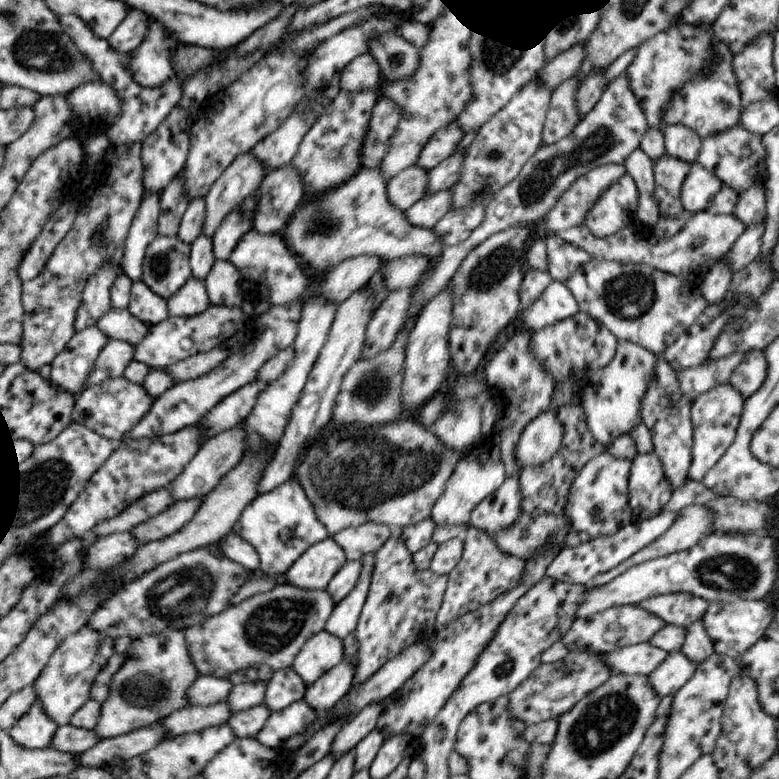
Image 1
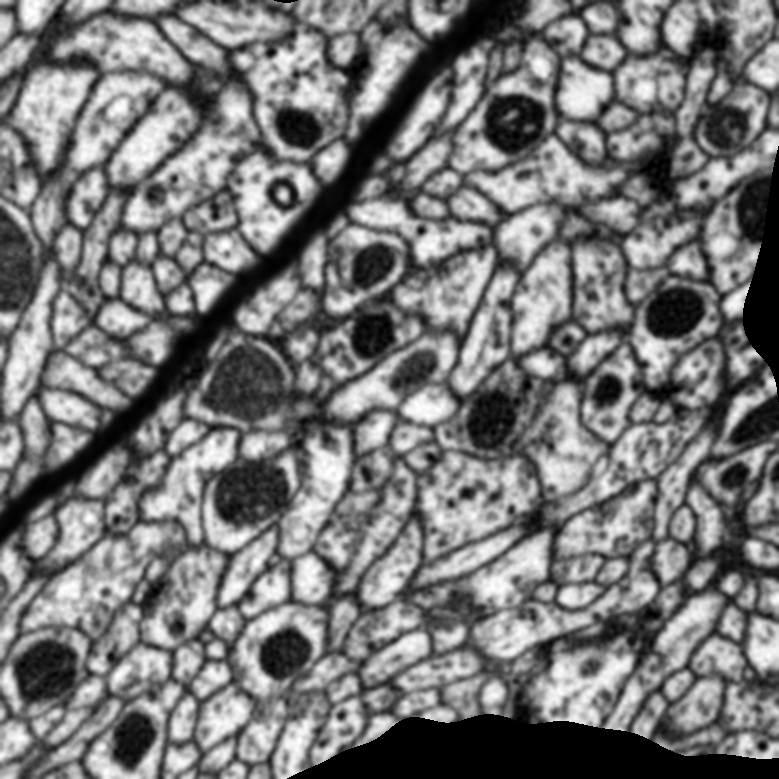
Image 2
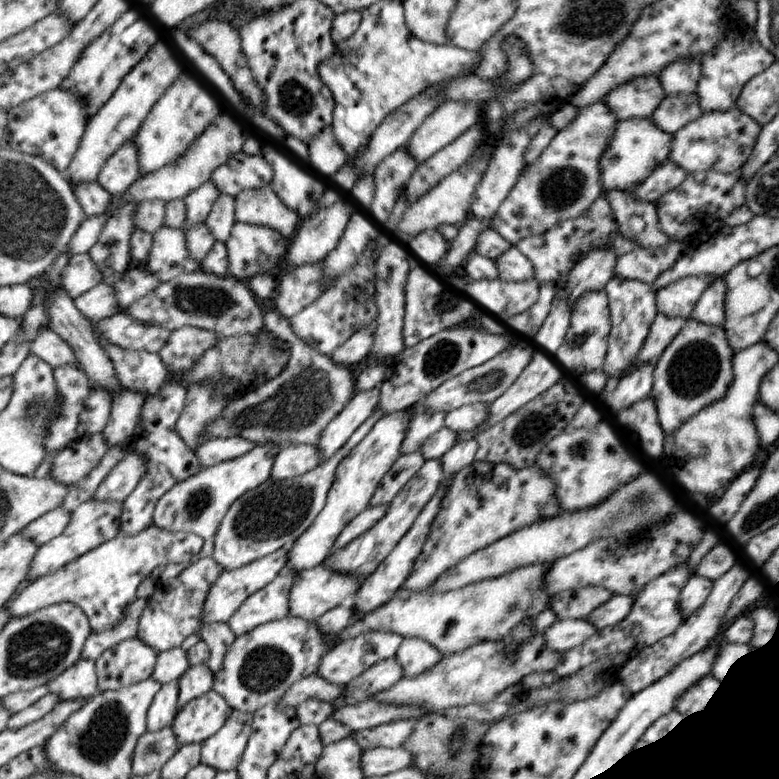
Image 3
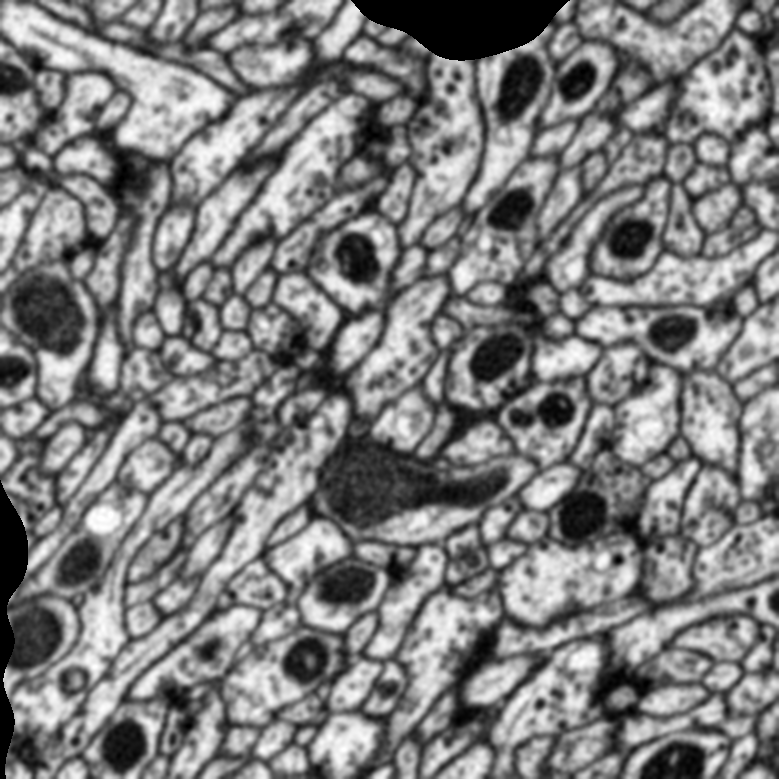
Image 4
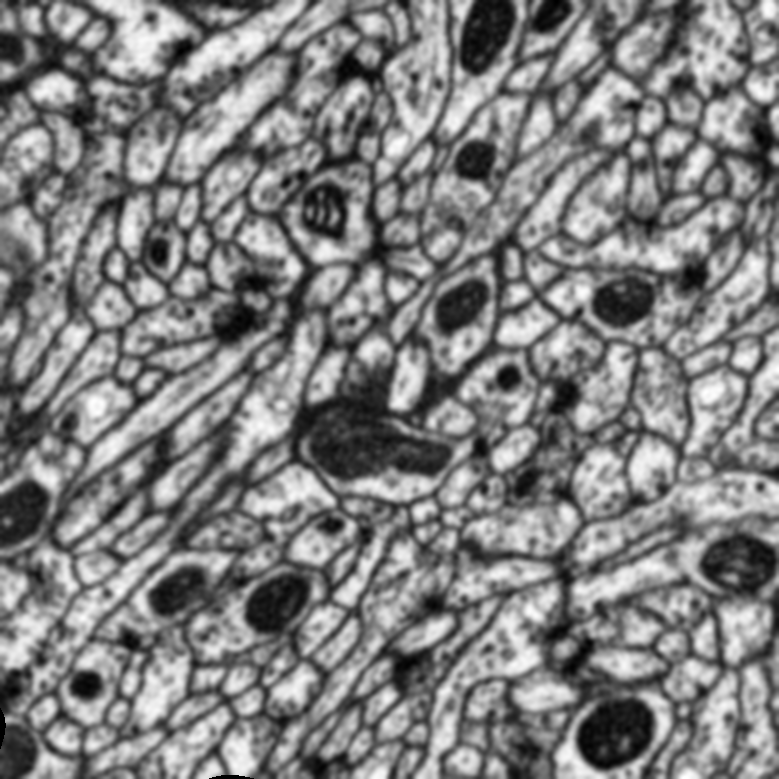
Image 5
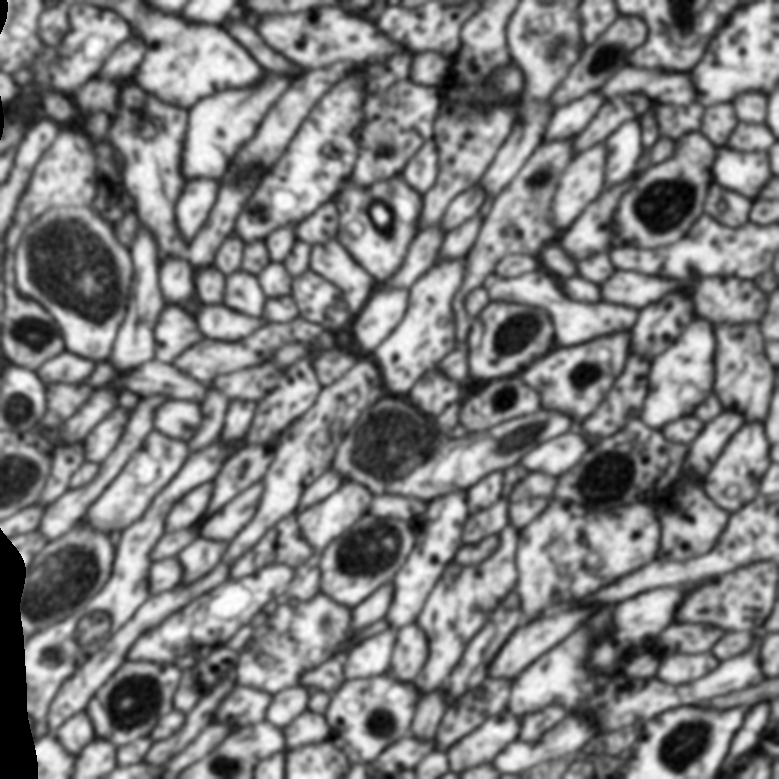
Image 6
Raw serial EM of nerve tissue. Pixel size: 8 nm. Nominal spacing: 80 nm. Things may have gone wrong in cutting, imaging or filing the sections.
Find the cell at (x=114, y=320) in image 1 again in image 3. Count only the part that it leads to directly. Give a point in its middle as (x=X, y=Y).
(x=82, y=276)

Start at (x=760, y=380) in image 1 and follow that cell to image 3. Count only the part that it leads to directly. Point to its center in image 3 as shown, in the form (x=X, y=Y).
(x=709, y=310)

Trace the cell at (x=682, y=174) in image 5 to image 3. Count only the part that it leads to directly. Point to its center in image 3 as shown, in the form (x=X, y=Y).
(x=639, y=150)

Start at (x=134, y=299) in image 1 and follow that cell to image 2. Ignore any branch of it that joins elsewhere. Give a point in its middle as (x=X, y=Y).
(x=117, y=318)

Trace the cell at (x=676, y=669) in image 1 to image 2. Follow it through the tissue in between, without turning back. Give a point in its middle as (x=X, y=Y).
(x=671, y=560)

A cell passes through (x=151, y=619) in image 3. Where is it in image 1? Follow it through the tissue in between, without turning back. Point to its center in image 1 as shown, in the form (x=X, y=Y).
(x=269, y=630)

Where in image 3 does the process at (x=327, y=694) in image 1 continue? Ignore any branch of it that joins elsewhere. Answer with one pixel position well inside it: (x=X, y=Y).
(x=313, y=594)

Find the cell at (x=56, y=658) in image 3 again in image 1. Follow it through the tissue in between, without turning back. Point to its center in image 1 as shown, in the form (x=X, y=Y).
(x=64, y=686)

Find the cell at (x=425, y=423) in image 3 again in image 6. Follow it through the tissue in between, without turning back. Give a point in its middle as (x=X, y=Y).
(x=488, y=491)

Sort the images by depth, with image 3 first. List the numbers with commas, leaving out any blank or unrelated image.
3, 2, 6, 4, 5, 1

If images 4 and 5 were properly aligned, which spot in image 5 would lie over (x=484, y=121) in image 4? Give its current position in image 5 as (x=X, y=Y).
(x=450, y=65)

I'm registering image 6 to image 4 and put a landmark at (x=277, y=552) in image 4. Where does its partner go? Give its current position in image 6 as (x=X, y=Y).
(x=308, y=512)

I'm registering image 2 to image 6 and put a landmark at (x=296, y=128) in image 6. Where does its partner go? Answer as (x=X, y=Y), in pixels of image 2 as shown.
(x=201, y=107)

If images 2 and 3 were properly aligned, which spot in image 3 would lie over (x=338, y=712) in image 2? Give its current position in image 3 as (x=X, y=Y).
(x=299, y=739)

